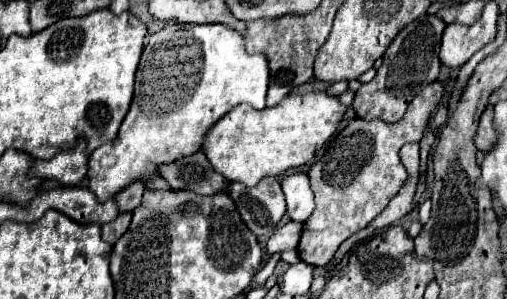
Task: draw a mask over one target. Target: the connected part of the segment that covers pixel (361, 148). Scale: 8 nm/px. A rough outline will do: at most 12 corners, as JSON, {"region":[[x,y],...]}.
{"region":[[443,96],[389,124],[353,118],[309,170],[299,258],[327,264],[403,186],[399,150]]}

